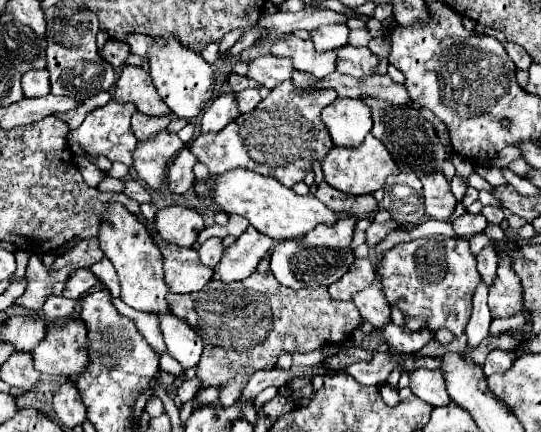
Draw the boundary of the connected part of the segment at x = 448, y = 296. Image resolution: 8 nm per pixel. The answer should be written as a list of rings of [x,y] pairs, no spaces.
[[[434,235],[400,243],[382,255],[376,273],[386,301],[392,307],[398,307],[406,317],[422,317],[430,331],[444,327],[456,337],[464,333],[470,317],[472,295],[480,281],[476,257],[466,239]]]

